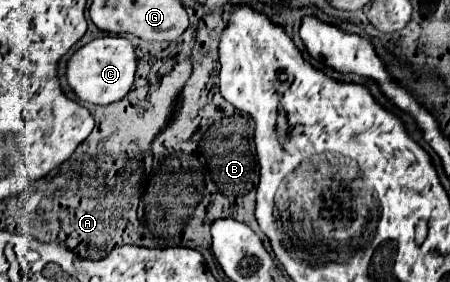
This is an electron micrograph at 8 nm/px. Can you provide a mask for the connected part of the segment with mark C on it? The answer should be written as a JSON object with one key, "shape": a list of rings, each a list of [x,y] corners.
{"shape":[[[105,35],[98,37],[78,49],[66,65],[66,77],[72,91],[88,103],[108,105],[122,99],[132,83],[136,73],[136,55],[134,47],[122,35]]]}

